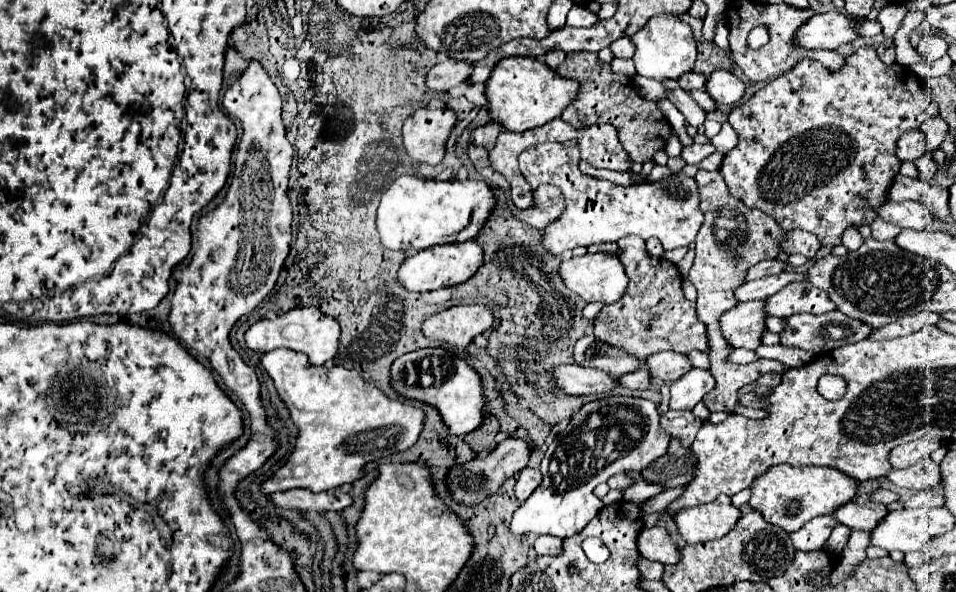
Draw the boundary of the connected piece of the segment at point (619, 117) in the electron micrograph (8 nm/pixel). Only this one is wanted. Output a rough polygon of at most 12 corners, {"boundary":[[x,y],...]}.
{"boundary":[[596,53],[556,69],[580,83],[562,119],[610,123],[636,163],[664,149],[670,123]]}

